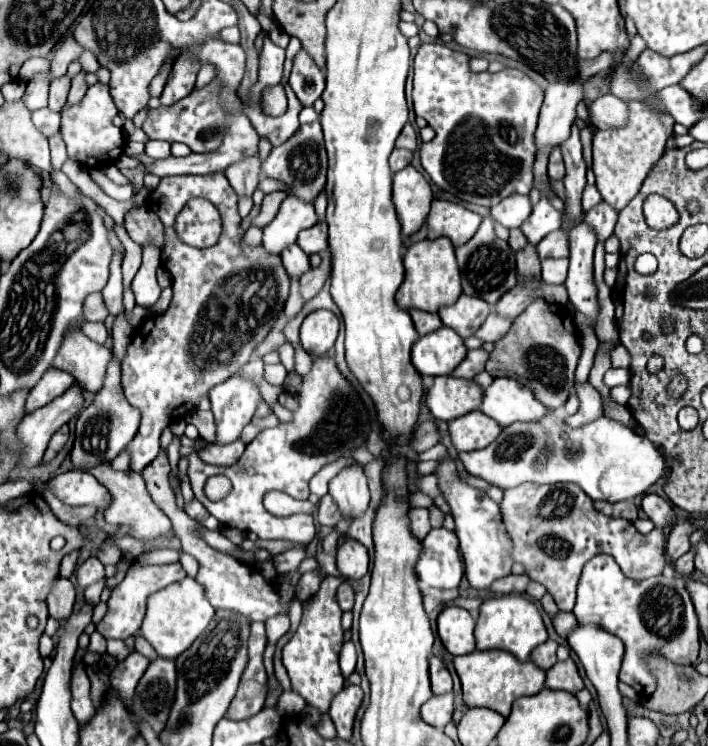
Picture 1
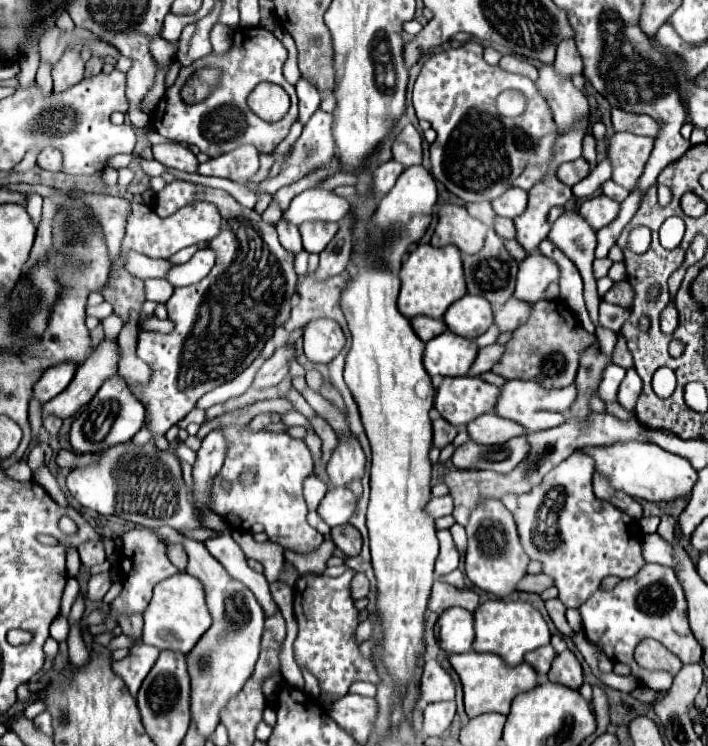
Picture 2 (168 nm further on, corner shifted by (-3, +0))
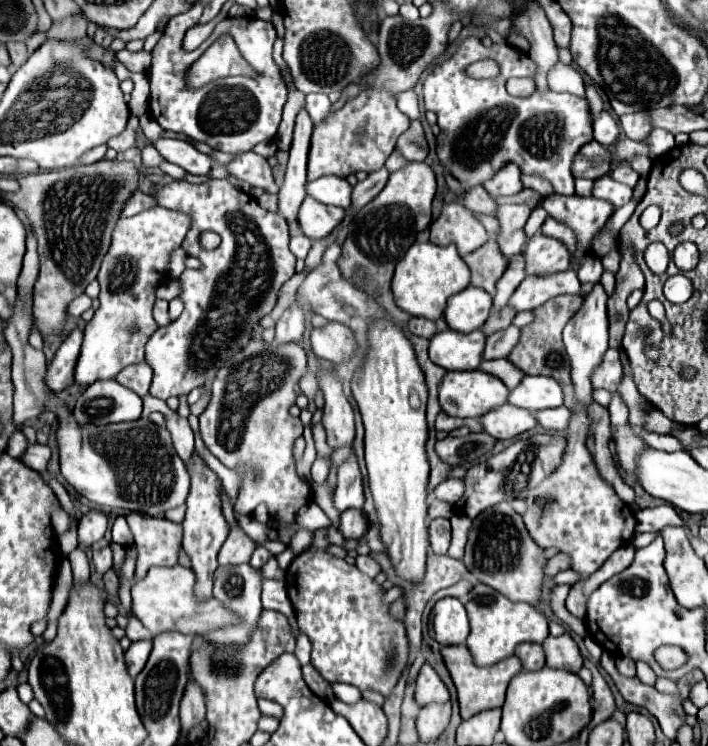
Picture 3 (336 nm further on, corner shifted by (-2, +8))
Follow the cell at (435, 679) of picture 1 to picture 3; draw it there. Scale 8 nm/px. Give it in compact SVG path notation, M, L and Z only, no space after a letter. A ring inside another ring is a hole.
M424 663L424 667L420 669L414 695L416 695L416 703L420 707L430 705L430 703L446 703L450 699L446 685L440 681L436 671L428 663Z

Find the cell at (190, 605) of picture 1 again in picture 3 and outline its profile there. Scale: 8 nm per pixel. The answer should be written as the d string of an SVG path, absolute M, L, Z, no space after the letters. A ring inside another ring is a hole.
M182 565L174 567L152 567L144 579L134 581L132 585L132 613L142 621L146 629L150 629L152 637L164 631L182 631L206 635L216 631L218 627L238 623L238 615L222 607L218 599L208 599L200 603L194 597L194 571Z

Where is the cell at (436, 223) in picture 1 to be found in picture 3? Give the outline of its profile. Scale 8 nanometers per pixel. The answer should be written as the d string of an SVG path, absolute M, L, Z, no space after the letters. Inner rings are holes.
M454 201L444 205L442 215L430 225L430 241L440 247L454 243L460 257L464 257L482 247L488 241L488 233L460 201Z

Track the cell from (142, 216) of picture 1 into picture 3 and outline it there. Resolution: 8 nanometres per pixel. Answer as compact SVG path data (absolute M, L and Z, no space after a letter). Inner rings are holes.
M152 207L140 215L122 217L116 223L112 245L98 273L100 307L84 329L84 343L74 377L76 383L92 385L98 379L112 379L124 367L144 361L144 345L158 329L152 317L156 289L170 277L170 255L182 245L188 229L190 217L166 207Z

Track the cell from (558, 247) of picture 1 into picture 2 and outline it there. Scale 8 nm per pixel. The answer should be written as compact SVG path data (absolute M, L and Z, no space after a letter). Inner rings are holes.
M565 211L551 227L549 237L551 243L563 251L579 269L583 283L587 287L585 293L585 303L589 309L591 319L597 319L597 309L601 303L601 297L597 295L597 285L595 285L595 277L593 277L593 251L597 245L595 239L595 231L591 227L587 227L587 223L579 217L579 213L573 211Z

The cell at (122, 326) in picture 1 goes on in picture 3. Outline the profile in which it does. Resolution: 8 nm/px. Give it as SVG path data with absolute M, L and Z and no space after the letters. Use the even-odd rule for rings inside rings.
M136 191L136 193L128 199L128 203L124 205L122 217L126 217L126 215L136 215L136 213L146 211L146 209L156 207L156 205L158 205L158 201L156 201L152 195L146 195L146 193L142 193L142 191Z

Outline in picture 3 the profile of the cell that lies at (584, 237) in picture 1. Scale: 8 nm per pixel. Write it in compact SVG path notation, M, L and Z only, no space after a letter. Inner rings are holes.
M606 175L594 181L594 197L602 197L614 207L622 207L632 199L632 187L626 187L624 183L618 183Z

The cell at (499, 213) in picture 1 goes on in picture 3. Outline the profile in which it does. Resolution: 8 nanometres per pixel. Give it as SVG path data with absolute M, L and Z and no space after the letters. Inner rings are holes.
M506 163L506 167L500 167L498 175L494 175L494 179L488 179L484 189L492 197L496 197L496 195L514 195L514 193L522 191L522 181L520 181L518 165Z

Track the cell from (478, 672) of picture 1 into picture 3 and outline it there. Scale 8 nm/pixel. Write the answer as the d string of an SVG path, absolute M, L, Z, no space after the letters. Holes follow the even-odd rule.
M454 645L454 647L442 647L442 657L444 657L444 663L450 671L450 677L456 685L456 691L458 691L458 701L460 701L460 715L462 719L470 719L472 715L484 711L484 709L496 709L496 707L502 707L504 703L504 695L506 695L506 687L510 683L510 679L522 671L522 663L518 657L508 657L508 659L502 659L490 667L478 667L474 665L472 661L472 655L468 651L466 645Z

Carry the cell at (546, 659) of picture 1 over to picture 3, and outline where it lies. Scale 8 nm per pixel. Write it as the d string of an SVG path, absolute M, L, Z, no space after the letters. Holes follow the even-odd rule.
M522 643L516 647L516 657L522 661L524 671L538 671L546 665L546 655L538 643Z

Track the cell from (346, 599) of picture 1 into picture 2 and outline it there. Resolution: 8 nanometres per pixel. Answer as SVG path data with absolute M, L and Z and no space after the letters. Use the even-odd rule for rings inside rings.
M357 573L351 581L351 597L357 601L357 599L367 597L367 593L369 593L369 581L363 573Z

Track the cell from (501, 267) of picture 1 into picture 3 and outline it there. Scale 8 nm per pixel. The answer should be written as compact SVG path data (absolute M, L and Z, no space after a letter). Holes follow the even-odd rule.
M490 239L484 247L466 255L464 261L472 273L470 283L474 287L480 287L480 289L488 291L490 295L494 295L496 293L496 281L502 277L502 273L508 267L508 259L500 253L496 241Z

